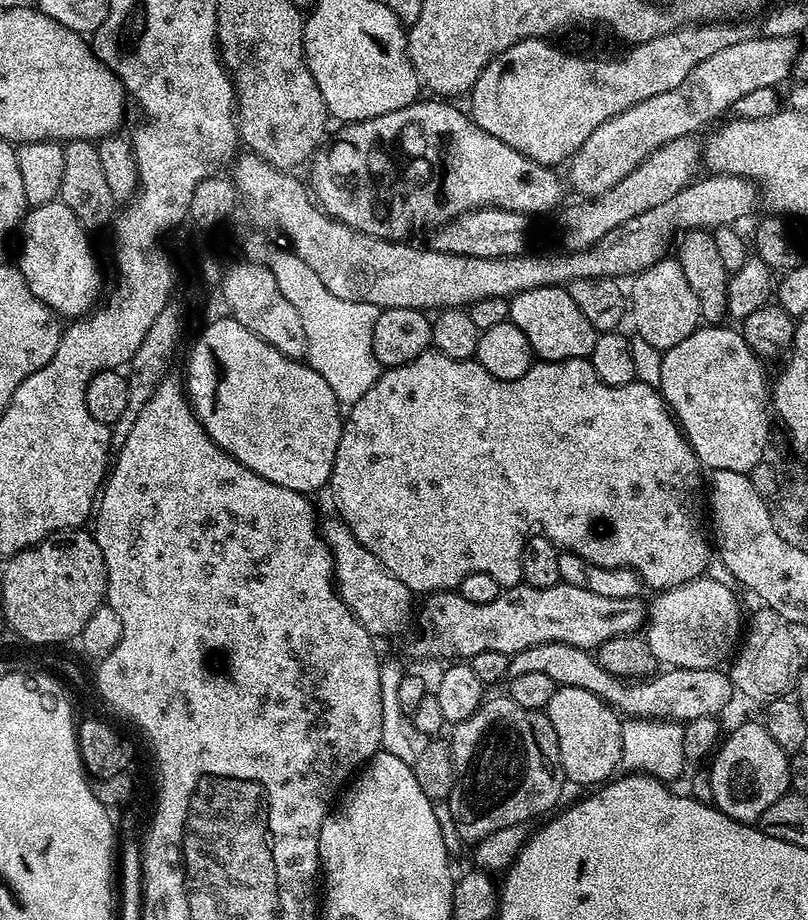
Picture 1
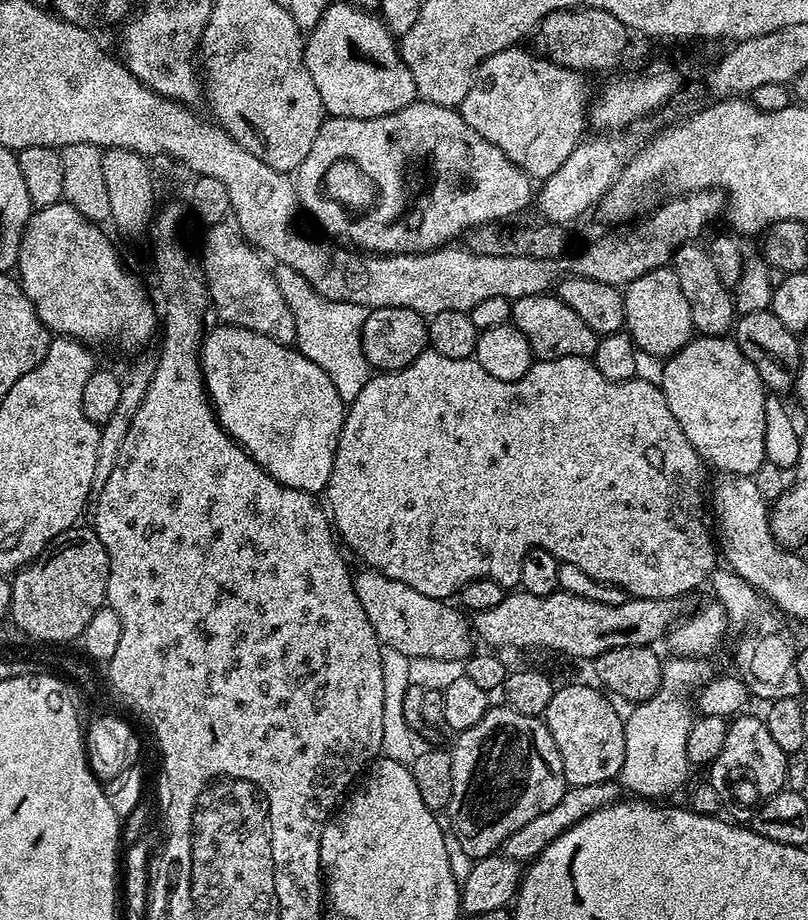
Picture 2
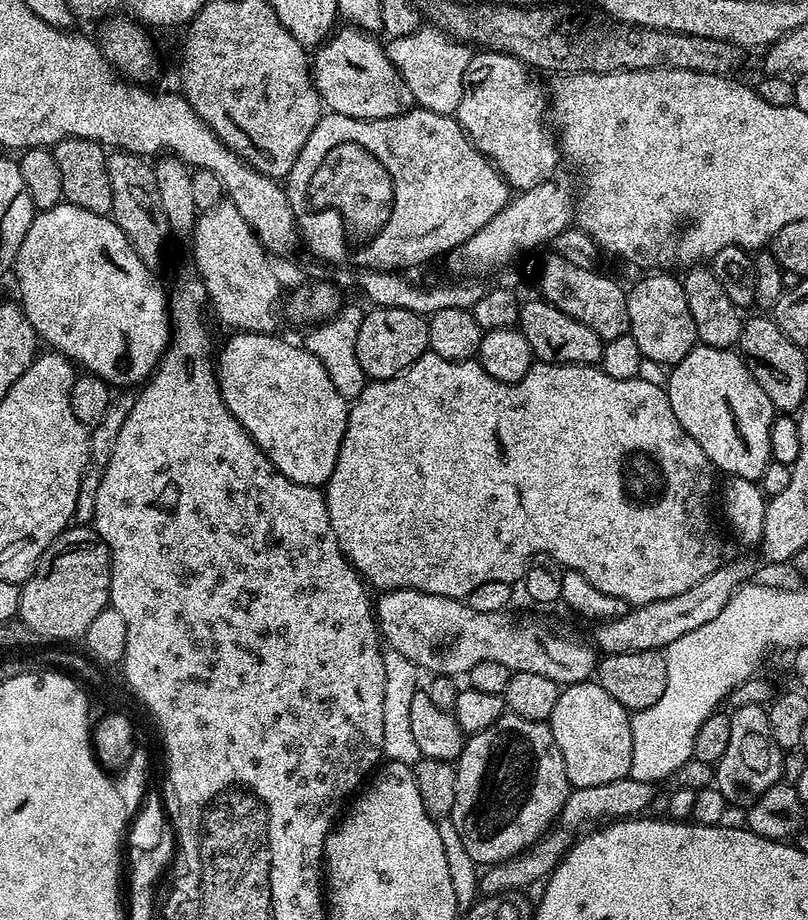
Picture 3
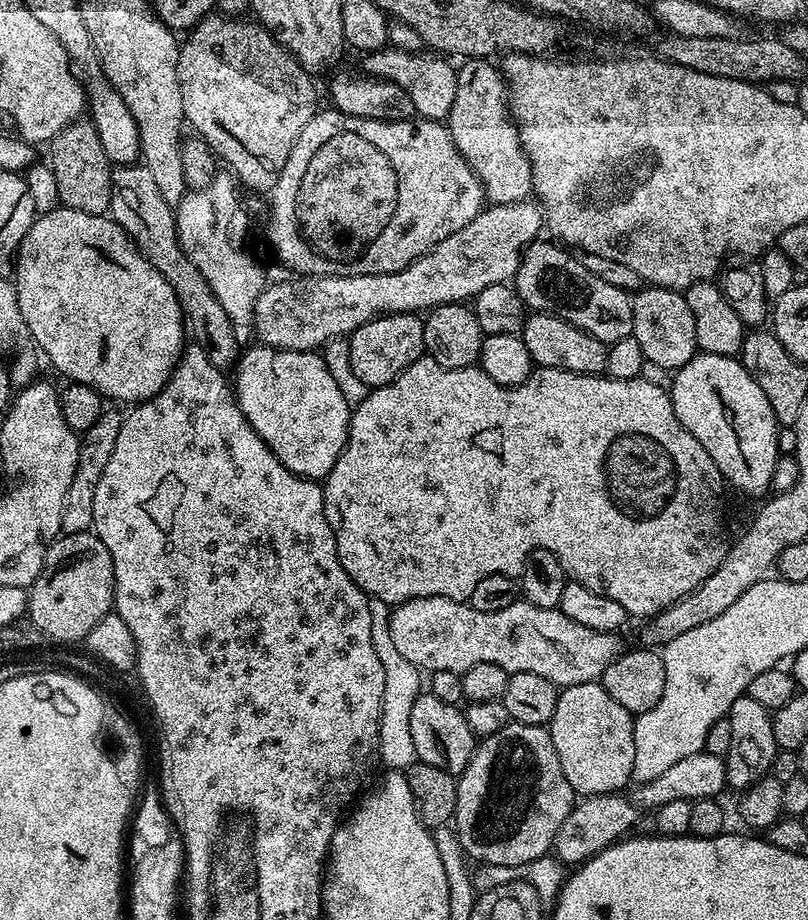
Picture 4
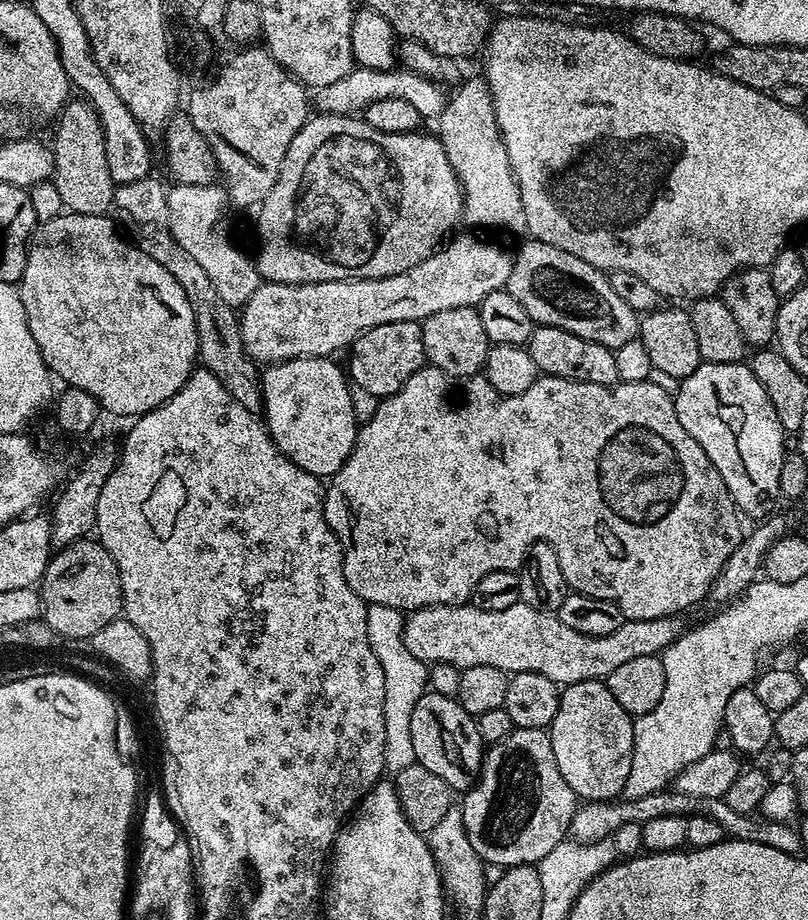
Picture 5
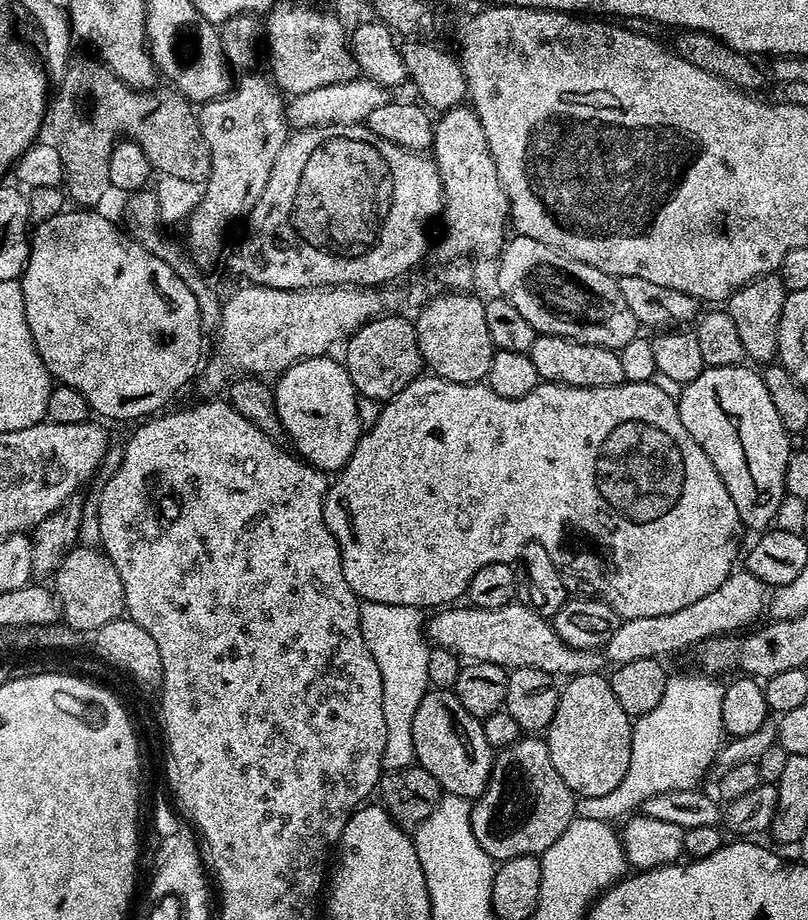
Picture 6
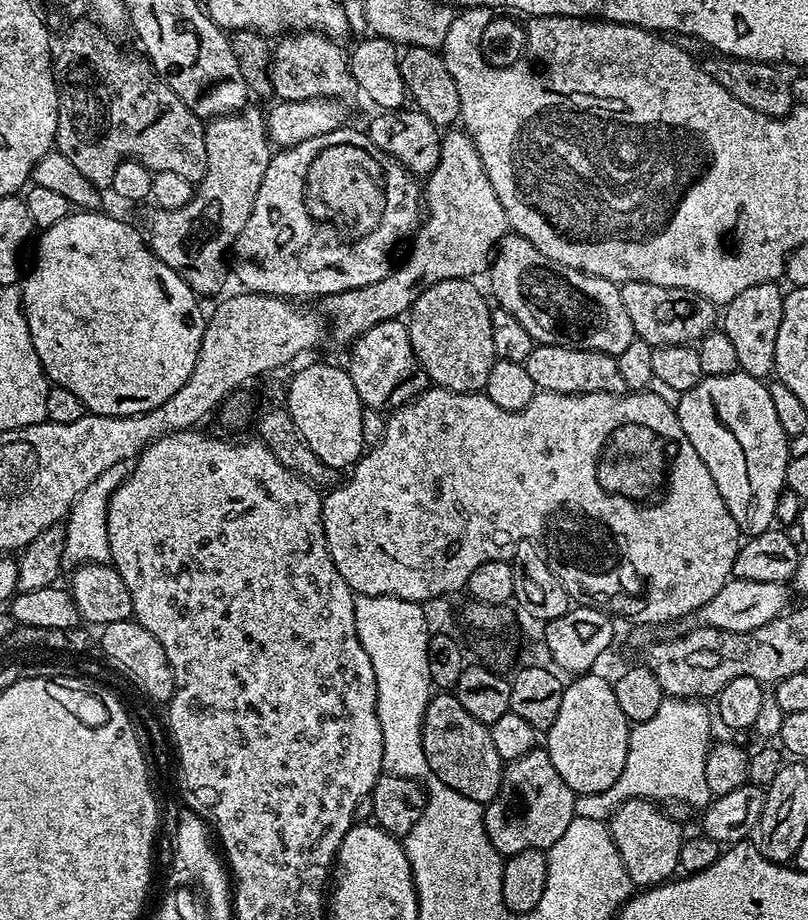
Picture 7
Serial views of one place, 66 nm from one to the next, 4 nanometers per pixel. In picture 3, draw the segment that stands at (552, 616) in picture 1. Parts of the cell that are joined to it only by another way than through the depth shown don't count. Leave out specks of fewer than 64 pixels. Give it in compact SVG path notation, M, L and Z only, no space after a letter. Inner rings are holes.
M732 560L721 563L702 582L690 586L683 594L674 594L674 598L662 598L658 602L637 604L629 607L626 614L613 620L601 620L595 625L595 647L604 654L630 654L631 652L658 652L670 646L682 634L706 626L713 618L718 618L726 607L726 602L740 589L741 584L749 579L748 564L744 560Z

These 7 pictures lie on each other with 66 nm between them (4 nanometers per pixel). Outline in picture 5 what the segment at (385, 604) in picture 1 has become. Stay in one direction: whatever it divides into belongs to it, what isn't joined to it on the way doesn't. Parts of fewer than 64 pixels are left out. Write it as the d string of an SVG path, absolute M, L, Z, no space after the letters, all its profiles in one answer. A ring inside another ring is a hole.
M523 602L509 606L506 610L478 610L472 603L439 604L426 606L416 612L407 613L404 621L404 641L406 650L414 654L414 658L431 666L434 664L452 664L461 670L470 666L498 666L498 670L507 672L533 672L550 678L556 684L567 686L582 682L580 676L590 676L596 680L596 672L600 672L600 637L593 636L584 640L586 634L578 634L578 630L570 630L560 621L559 615L548 610L532 608Z

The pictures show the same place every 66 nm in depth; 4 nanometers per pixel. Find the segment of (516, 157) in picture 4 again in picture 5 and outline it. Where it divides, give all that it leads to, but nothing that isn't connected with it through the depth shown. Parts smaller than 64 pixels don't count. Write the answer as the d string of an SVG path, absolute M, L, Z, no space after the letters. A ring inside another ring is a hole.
M465 79L447 97L443 110L440 111L438 135L442 150L450 160L450 166L464 193L463 223L473 224L476 228L500 228L503 224L512 224L521 219L520 191L518 182L510 170L506 158L504 143L496 126L492 96L483 79Z

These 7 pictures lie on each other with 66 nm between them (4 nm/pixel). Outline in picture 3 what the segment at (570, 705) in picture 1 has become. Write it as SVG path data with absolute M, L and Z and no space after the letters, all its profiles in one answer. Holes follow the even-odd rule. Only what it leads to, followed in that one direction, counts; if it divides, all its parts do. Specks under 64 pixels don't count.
M591 679L580 684L561 687L560 697L554 706L551 721L554 742L558 742L558 750L562 750L562 762L566 766L566 778L572 788L603 786L606 782L618 782L630 773L632 757L632 722L628 709L624 708L602 686Z

